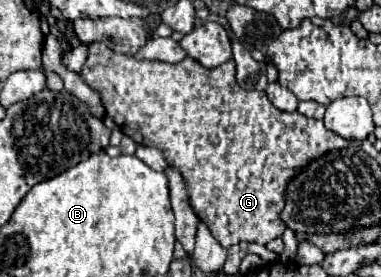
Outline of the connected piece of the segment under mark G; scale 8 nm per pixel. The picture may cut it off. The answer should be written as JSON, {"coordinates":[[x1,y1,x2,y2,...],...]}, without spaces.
{"coordinates":[[92,43,88,61,90,63,86,63,80,77,88,87,100,93,106,115,138,145,160,149,168,165,182,173,190,207,226,249,240,241,266,245,268,241,280,237,286,229,280,213,286,203,284,191,290,179,294,179,302,167,320,155,350,145,350,141,328,131,322,121,312,121,298,111,284,113,276,109,264,91,244,91,236,83,234,61,216,69,206,69,192,57,186,57,180,63,136,61,128,55,112,51,104,43]]}

